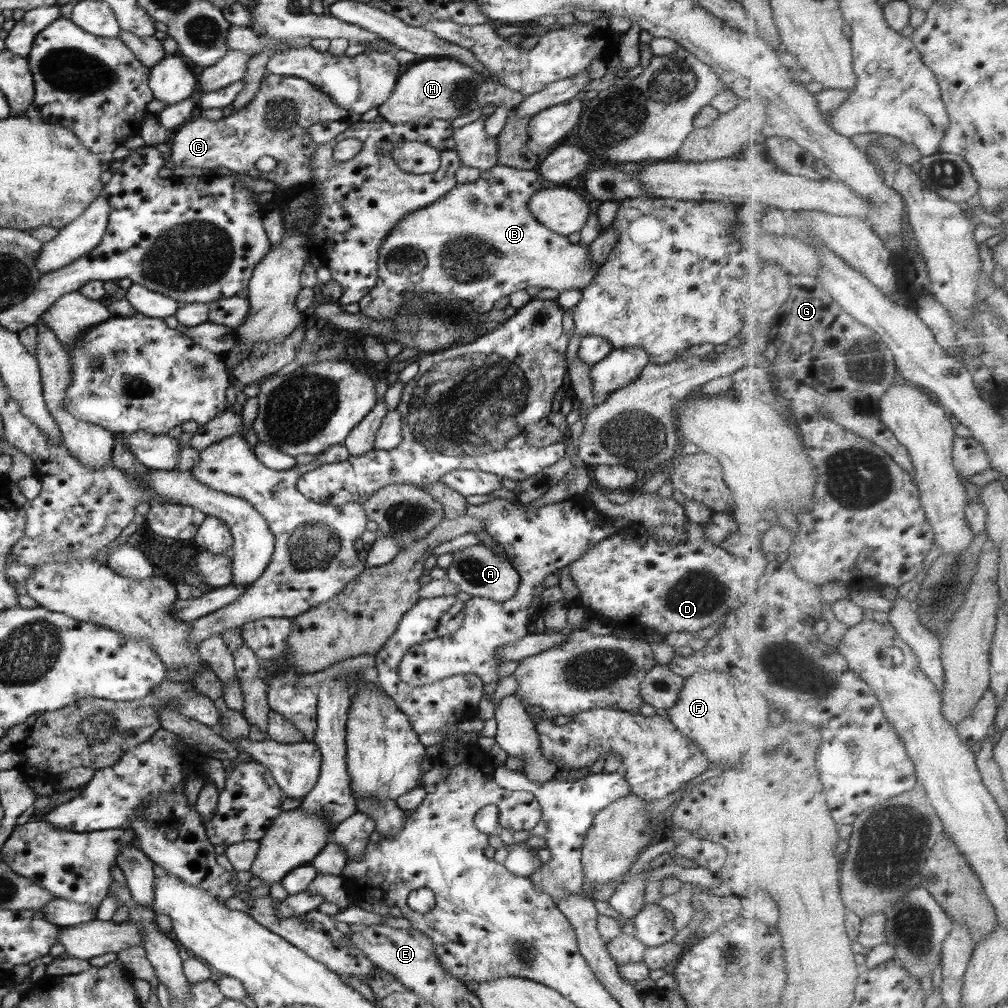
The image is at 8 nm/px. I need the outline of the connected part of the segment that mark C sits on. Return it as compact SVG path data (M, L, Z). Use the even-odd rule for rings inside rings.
M269 74L262 80L256 96L231 115L218 121L200 117L175 130L170 158L176 167L224 167L238 175L265 179L276 184L280 190L286 190L311 180L314 148L310 148L308 128L321 120L348 120L351 114L304 78ZM263 156L276 159L278 165L272 172L262 174L256 168L256 162Z

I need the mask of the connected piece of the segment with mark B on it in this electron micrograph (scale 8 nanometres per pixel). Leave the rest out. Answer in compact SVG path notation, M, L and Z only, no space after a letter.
M496 164L489 170L482 171L481 176L472 183L457 183L456 188L450 190L448 194L441 197L440 200L434 202L431 206L416 210L413 214L408 214L398 222L398 226L394 226L390 231L390 234L384 238L384 242L380 242L380 248L378 248L378 279L376 286L372 287L372 290L360 298L358 301L360 312L364 316L374 318L374 320L393 320L396 318L396 314L400 314L400 310L404 310L404 304L406 304L406 297L404 292L410 292L410 294L438 294L438 296L446 297L447 299L456 298L456 300L464 300L464 302L470 302L478 314L484 314L492 310L494 302L500 300L502 296L508 296L511 292L516 290L527 290L530 286L536 286L540 288L554 288L560 293L563 290L582 290L584 287L589 286L596 277L597 270L601 268L601 264L596 267L594 262L590 262L590 248L588 246L581 245L579 243L571 243L567 236L564 234L558 234L552 232L547 226L544 226L542 222L532 217L532 214L528 211L527 201L531 199L532 194L535 194L538 190L542 190L546 186L554 186L553 184L544 182L539 176L537 170L519 170L515 167L501 166Z

